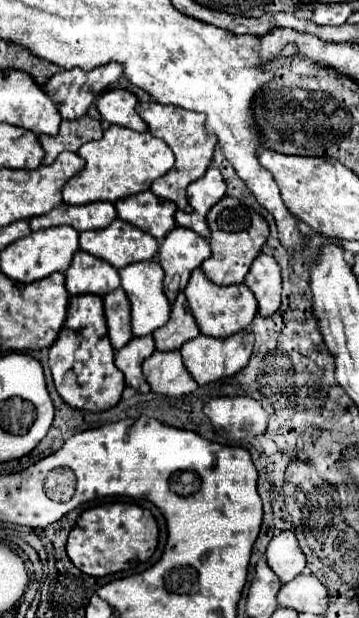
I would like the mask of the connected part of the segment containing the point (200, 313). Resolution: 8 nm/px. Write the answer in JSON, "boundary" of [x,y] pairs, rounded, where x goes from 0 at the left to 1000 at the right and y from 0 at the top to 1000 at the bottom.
{"boundary":[[[540,435],[540,442],[529,445],[529,455],[513,468],[513,477],[524,484],[524,494],[535,500],[540,516],[552,519],[552,529],[568,542],[591,542],[591,545],[641,545],[674,532],[691,532],[702,516],[719,506],[719,494],[713,484],[702,477],[702,471],[674,458],[674,461],[602,461],[591,458],[563,435]]]}

